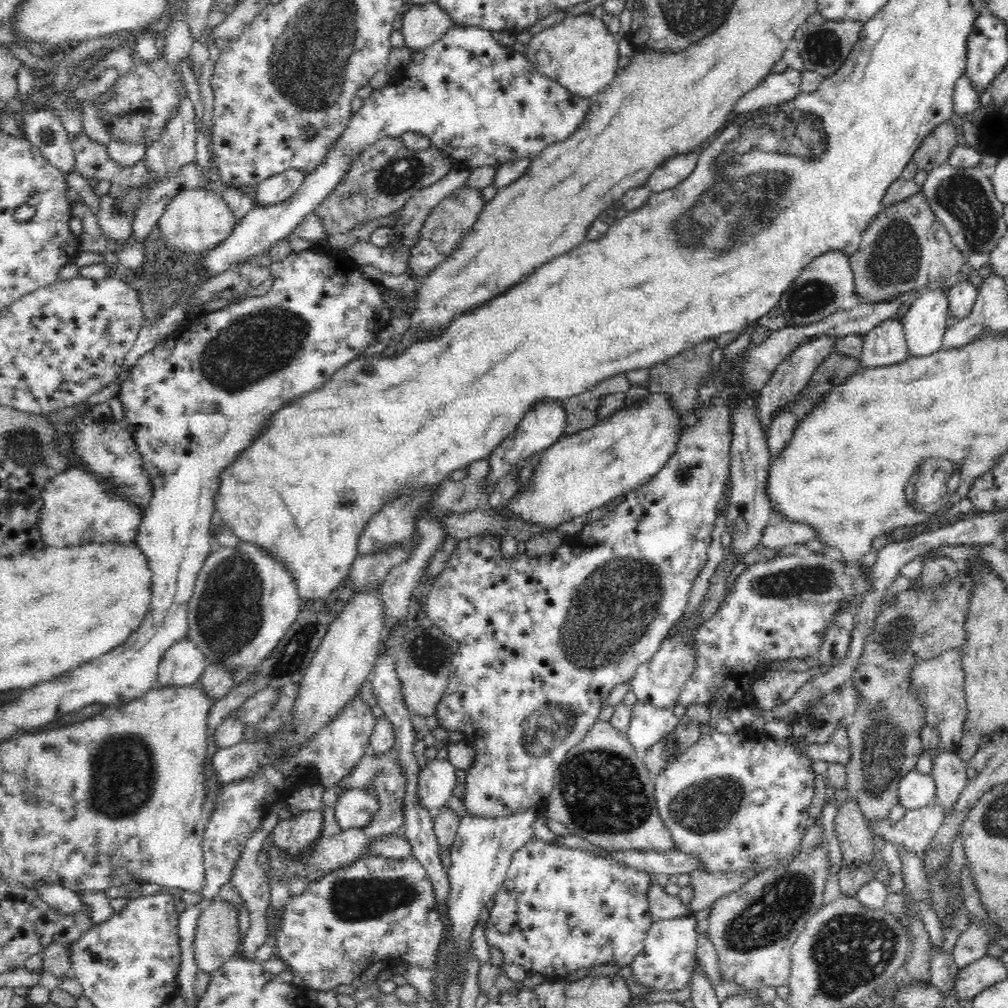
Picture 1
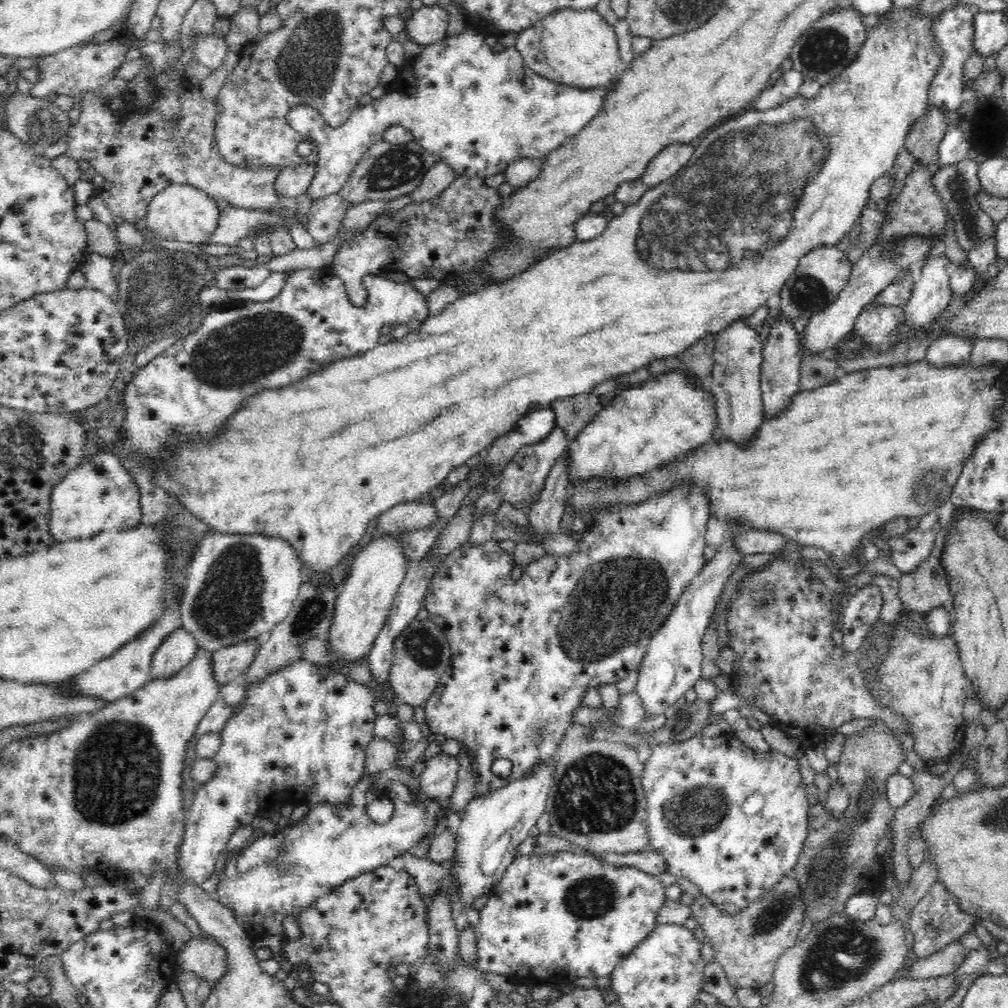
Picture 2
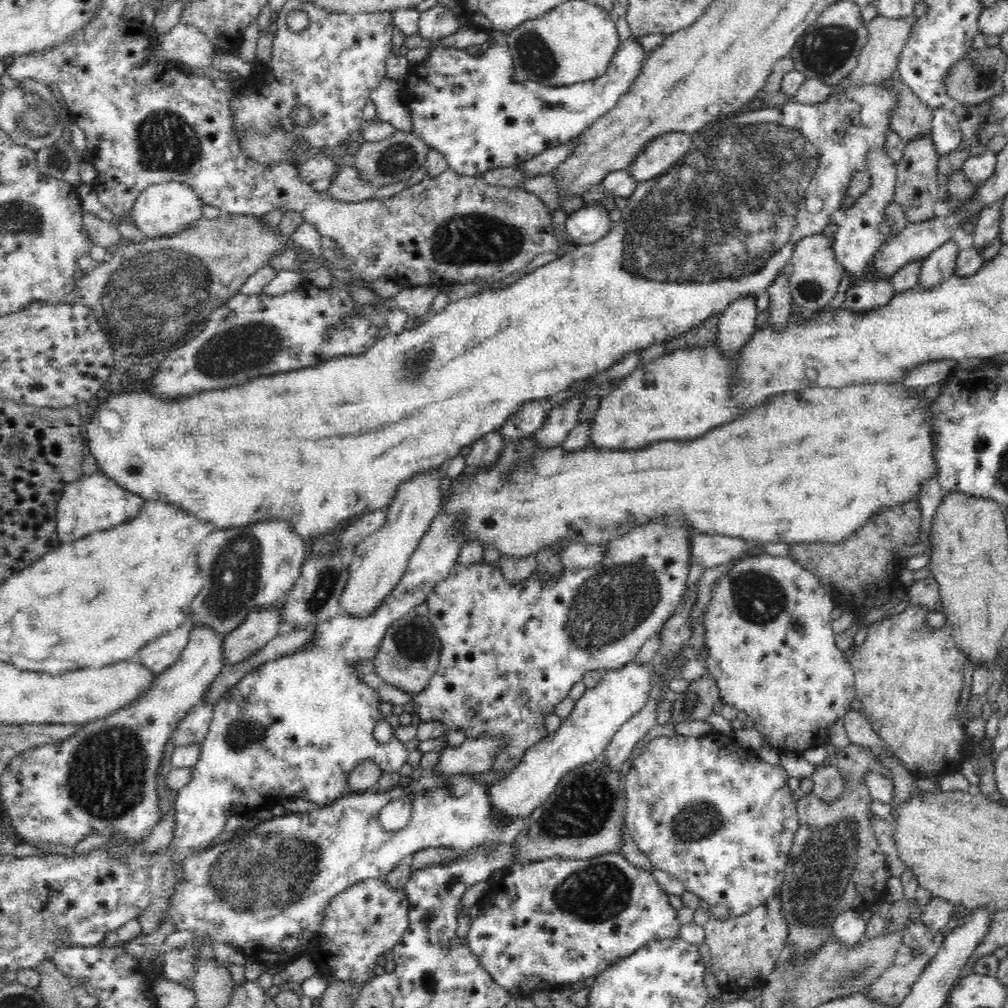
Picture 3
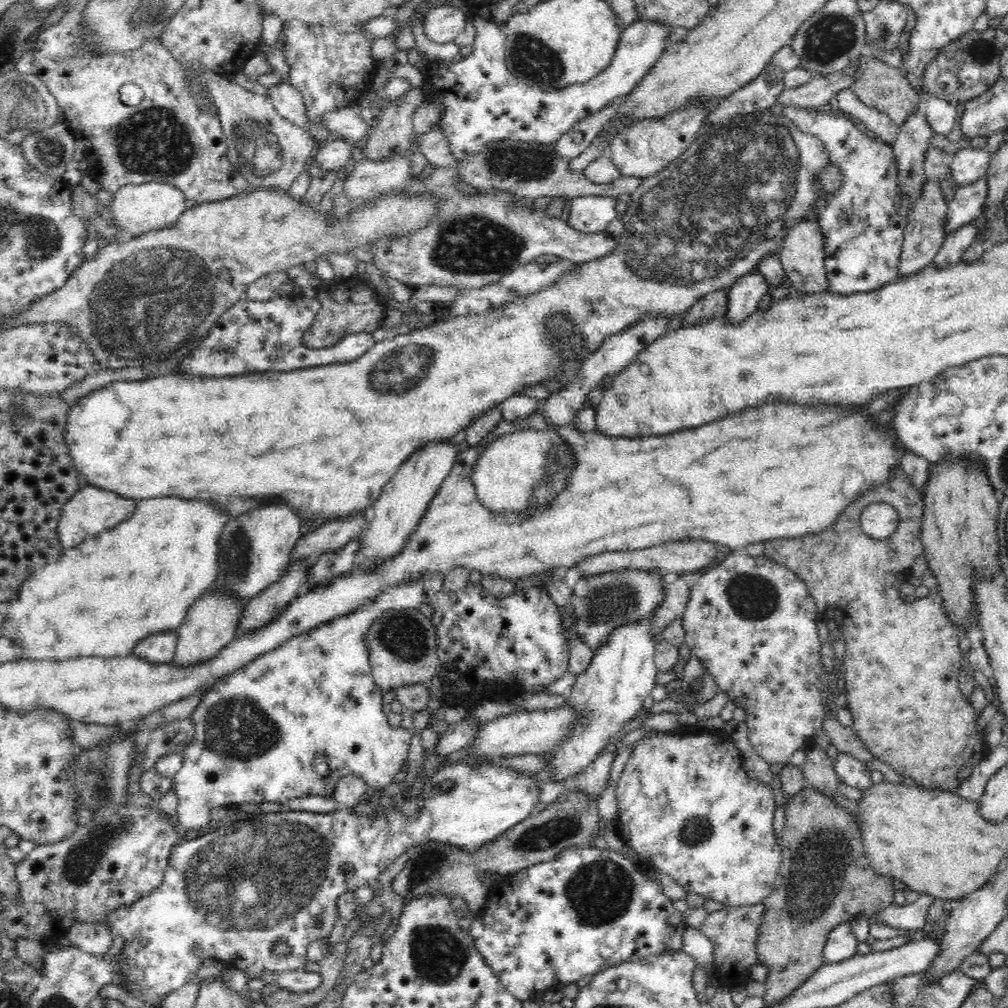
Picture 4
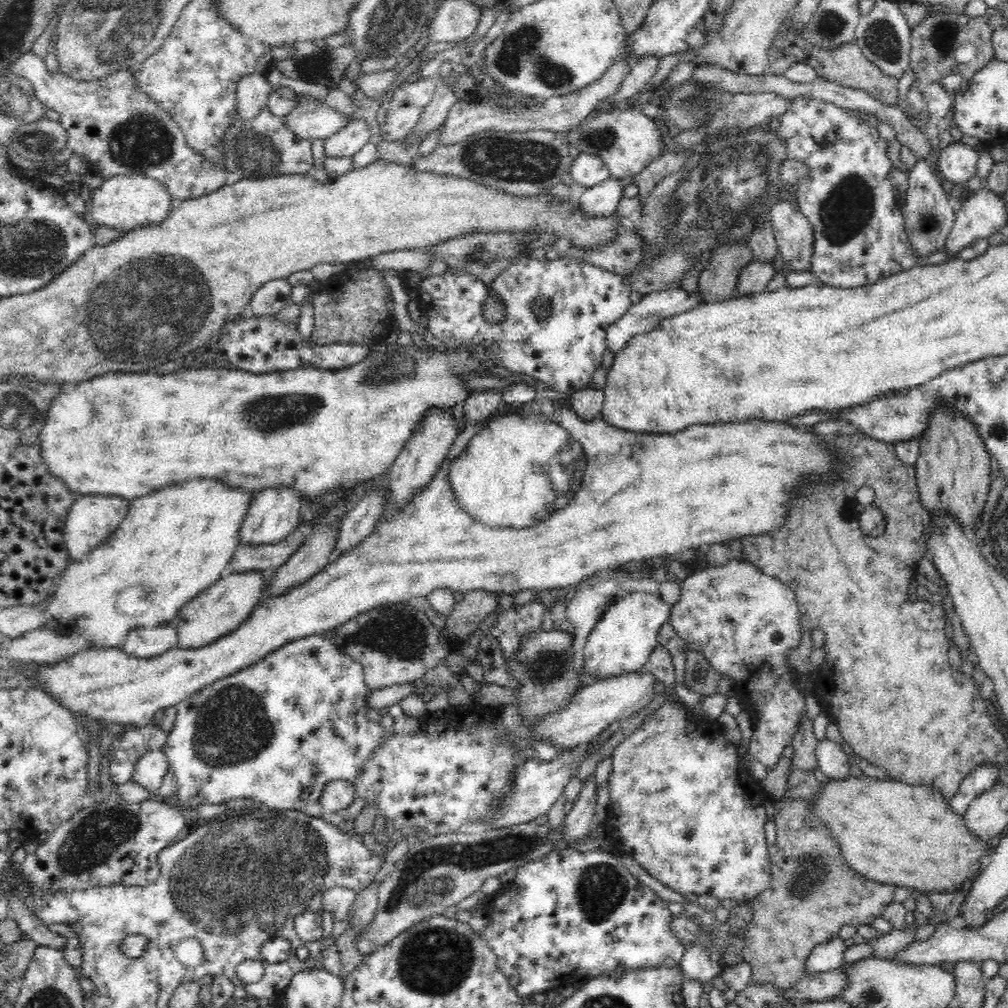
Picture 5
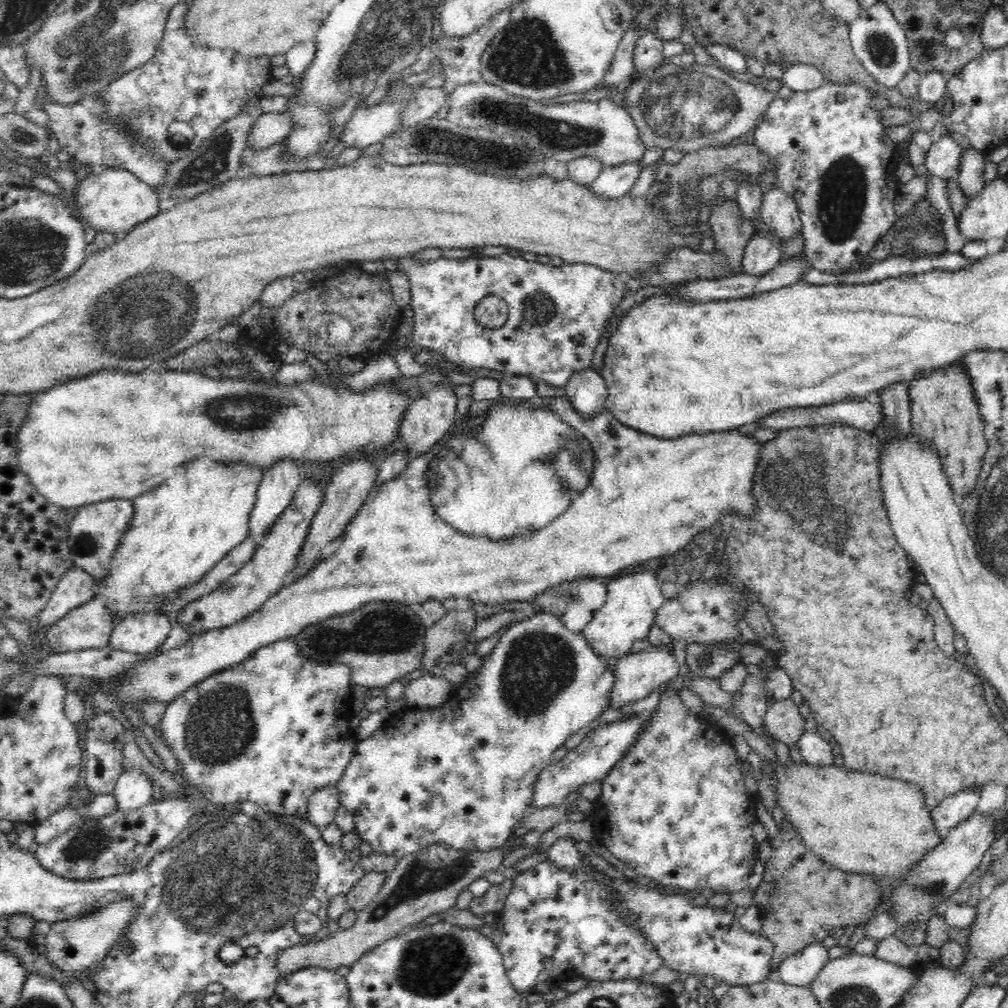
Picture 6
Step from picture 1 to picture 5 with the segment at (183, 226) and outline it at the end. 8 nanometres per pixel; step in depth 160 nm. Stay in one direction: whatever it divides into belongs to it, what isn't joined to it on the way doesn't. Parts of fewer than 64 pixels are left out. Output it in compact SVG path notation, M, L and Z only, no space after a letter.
M114 175L90 192L86 208L97 225L127 233L136 227L160 224L169 215L172 199L173 195L162 183L146 175Z

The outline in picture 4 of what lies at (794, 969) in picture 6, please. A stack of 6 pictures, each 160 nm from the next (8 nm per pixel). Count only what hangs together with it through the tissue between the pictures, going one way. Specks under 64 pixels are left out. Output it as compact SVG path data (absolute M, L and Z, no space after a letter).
M849 922L838 924L828 935L824 950L823 959L825 963L838 963L852 958L856 955L858 946L856 933L852 930Z

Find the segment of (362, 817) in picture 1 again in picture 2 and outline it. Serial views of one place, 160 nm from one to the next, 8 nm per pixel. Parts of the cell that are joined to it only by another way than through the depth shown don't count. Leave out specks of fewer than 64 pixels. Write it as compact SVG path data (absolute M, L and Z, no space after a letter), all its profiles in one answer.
M302 659L267 674L259 683L252 683L241 709L230 715L219 732L222 744L211 758L216 763L212 780L201 784L192 806L186 810L186 834L177 852L179 878L196 884L208 880L235 831L250 826L255 817L272 811L278 803L345 805L365 774L367 746L375 737L375 701L374 693L368 687L356 686L348 675L326 675L319 664L306 664Z

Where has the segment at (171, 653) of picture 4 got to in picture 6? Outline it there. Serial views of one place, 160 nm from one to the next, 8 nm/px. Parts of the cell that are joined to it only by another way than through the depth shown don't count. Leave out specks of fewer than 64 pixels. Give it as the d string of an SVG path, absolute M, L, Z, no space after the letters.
M158 612L128 613L114 623L109 644L121 651L147 653L156 651L169 636L166 616Z

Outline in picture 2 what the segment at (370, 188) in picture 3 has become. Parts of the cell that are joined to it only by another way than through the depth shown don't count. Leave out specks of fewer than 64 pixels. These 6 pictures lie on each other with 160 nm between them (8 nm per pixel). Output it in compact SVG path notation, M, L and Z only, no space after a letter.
M338 193L316 199L307 214L305 228L321 244L336 238L350 205Z

